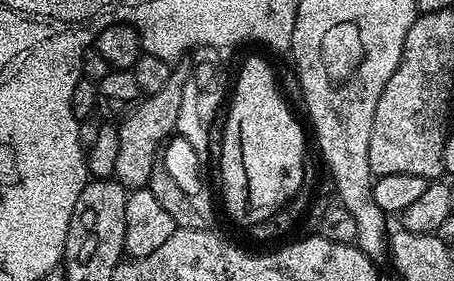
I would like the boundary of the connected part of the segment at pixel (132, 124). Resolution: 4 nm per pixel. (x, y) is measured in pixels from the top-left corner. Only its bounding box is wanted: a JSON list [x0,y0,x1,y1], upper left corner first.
[115,64,189,190]

